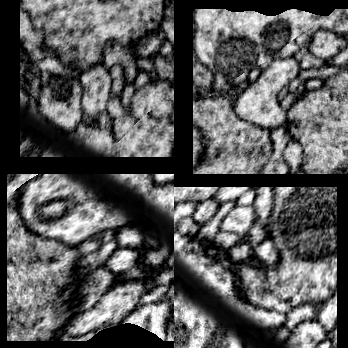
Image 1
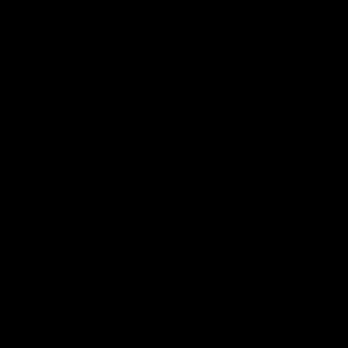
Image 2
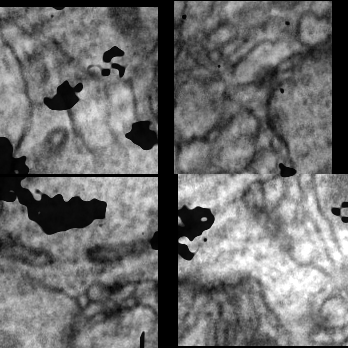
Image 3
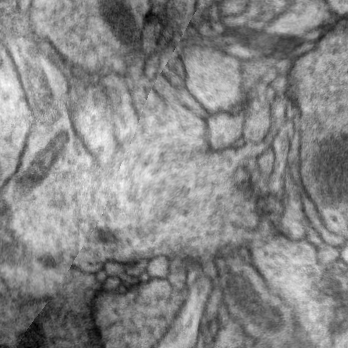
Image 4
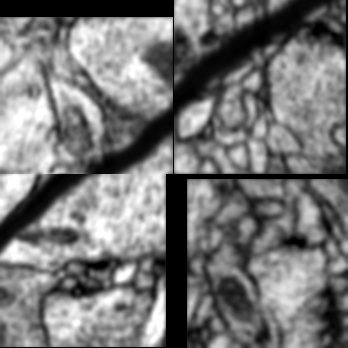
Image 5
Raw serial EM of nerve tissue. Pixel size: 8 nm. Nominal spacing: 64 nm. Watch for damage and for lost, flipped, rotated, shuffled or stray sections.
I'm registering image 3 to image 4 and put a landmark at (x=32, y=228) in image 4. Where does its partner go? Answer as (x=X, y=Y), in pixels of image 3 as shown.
(x=30, y=230)

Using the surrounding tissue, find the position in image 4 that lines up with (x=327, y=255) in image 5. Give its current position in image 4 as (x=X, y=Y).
(x=314, y=246)

